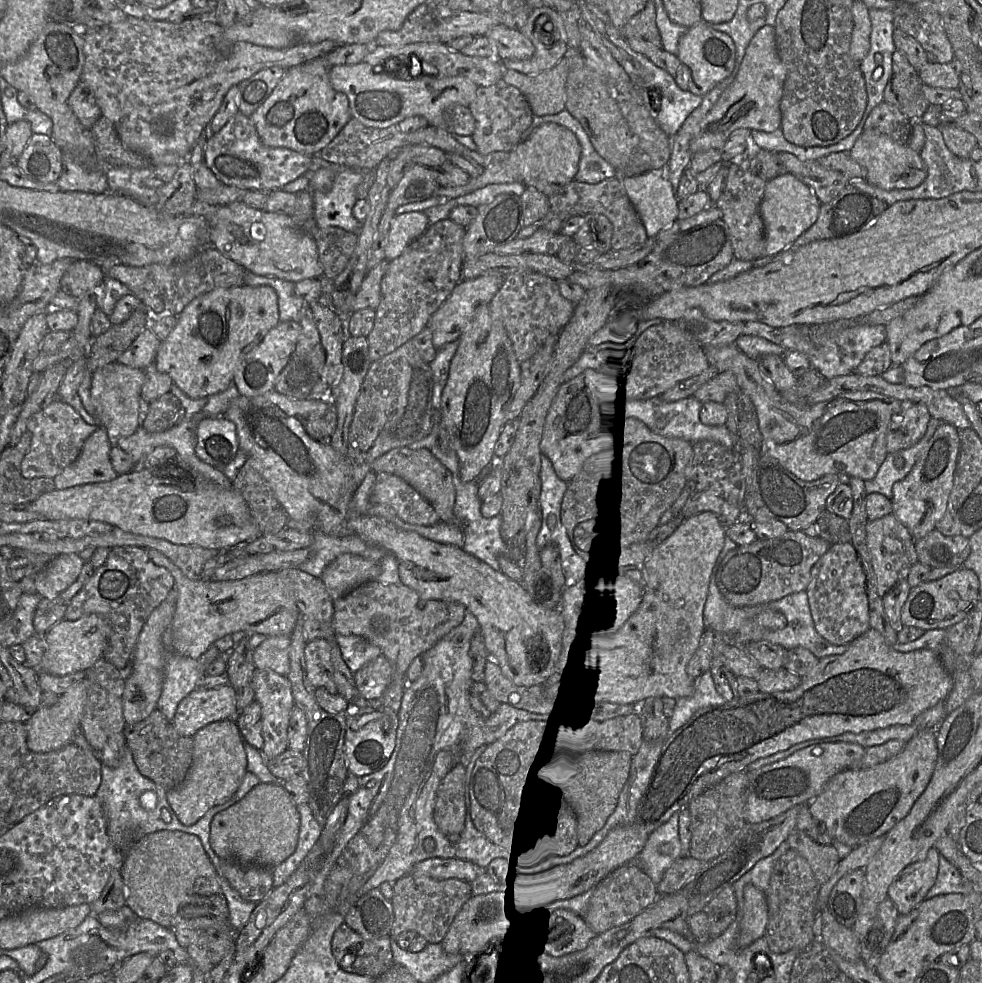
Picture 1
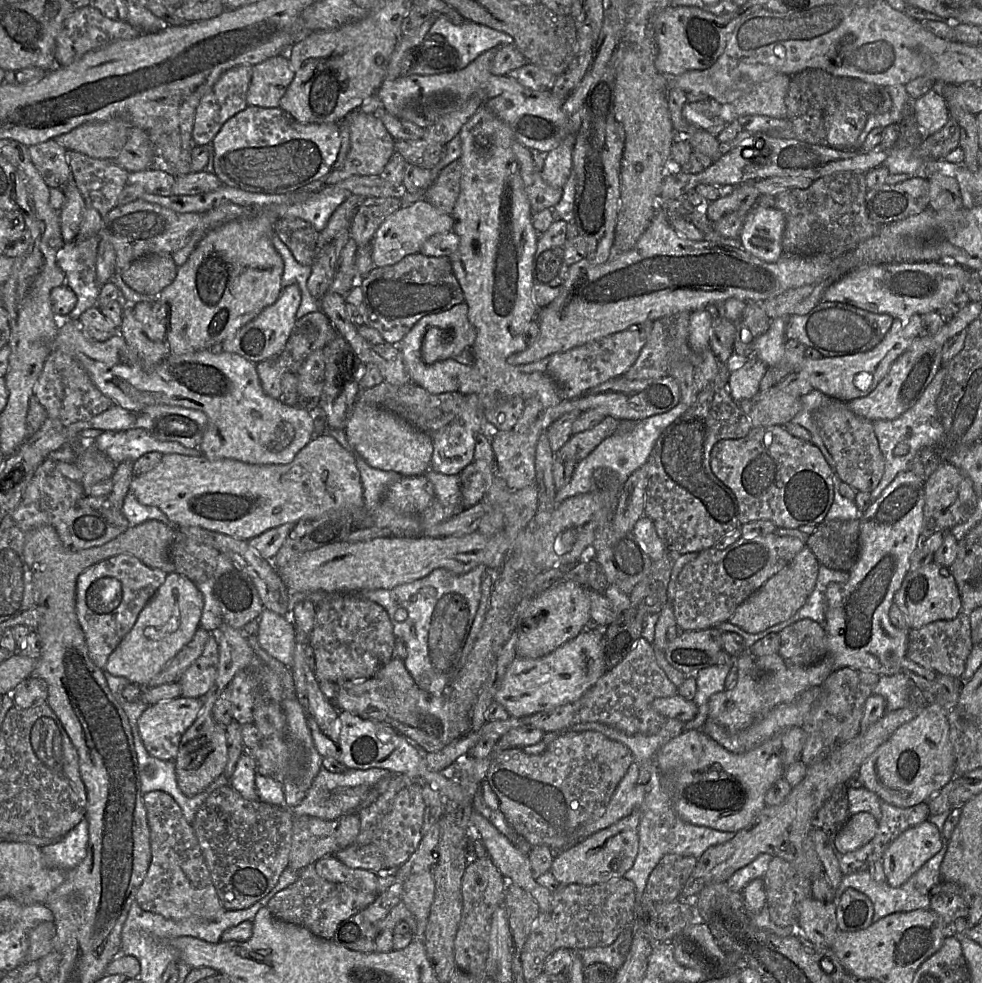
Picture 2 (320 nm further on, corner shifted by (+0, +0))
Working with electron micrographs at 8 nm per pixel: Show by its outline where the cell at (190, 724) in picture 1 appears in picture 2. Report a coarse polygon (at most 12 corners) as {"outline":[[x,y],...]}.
{"outline":[[202,699],[148,706],[138,719],[147,752],[175,761]]}

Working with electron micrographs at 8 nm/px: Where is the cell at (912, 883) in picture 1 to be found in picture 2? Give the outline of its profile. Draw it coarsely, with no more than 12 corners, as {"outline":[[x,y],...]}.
{"outline":[[928,819],[882,856],[885,882],[899,887],[942,845]]}

